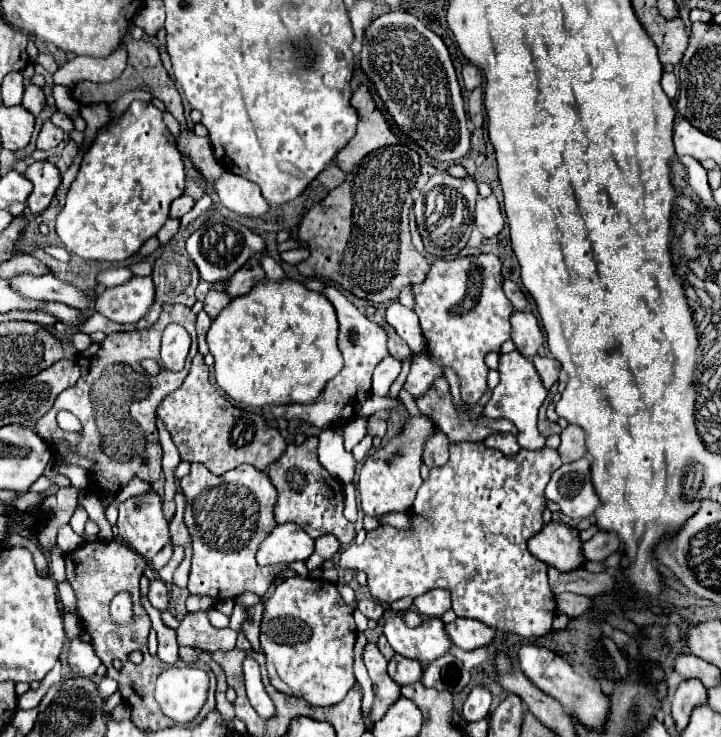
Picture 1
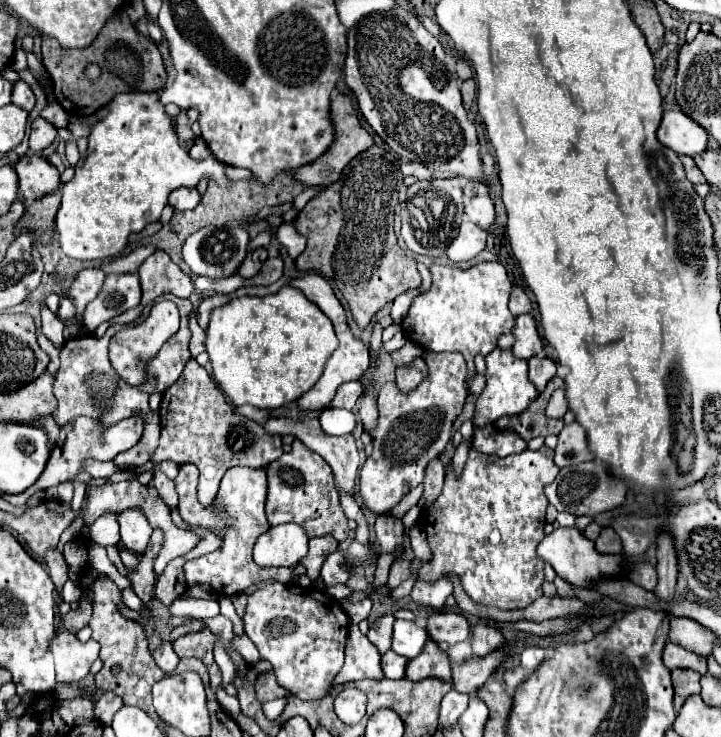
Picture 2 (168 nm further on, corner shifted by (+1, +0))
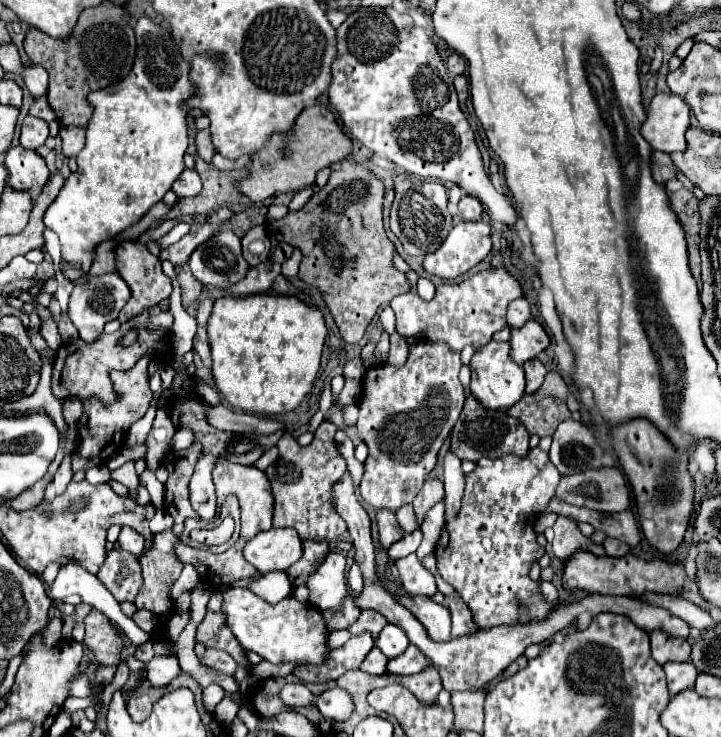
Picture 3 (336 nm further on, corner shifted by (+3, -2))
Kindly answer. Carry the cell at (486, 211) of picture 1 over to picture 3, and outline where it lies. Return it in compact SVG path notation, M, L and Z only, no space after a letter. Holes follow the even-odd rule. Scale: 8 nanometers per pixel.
M464 196L458 202L458 214L462 220L480 220L482 216L482 204L474 196Z

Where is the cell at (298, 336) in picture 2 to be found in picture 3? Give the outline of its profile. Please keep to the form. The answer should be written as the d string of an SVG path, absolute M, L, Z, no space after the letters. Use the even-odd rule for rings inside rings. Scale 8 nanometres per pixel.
M296 296L218 298L208 320L214 382L222 396L244 412L262 416L292 412L314 386L324 340L326 324L322 312Z

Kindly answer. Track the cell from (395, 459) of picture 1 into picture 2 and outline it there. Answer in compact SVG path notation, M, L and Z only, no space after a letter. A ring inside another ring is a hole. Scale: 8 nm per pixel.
M426 350L422 354L422 358L428 364L428 376L426 380L410 394L402 394L396 390L396 384L384 384L378 396L378 410L380 410L380 418L378 418L378 426L372 432L372 442L374 442L374 450L372 454L366 458L366 462L360 468L360 498L362 504L374 512L374 514L386 514L390 512L396 504L400 504L400 500L412 490L416 488L422 478L424 478L424 468L432 458L438 458L440 452L444 450L444 446L450 440L450 432L452 432L452 424L458 418L458 414L462 412L462 406L466 402L466 390L464 390L464 378L466 378L466 362L462 358L462 354L454 352L454 354L436 354Z

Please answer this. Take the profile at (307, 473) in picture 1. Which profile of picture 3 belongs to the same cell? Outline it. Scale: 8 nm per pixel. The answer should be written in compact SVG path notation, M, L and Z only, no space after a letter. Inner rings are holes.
M324 420L314 432L314 440L308 446L298 446L284 434L278 442L280 456L266 468L266 476L274 494L274 528L294 528L300 540L338 540L346 532L344 520L338 516L332 496L332 486L342 480L346 472L346 460L338 452L334 434L336 424Z

